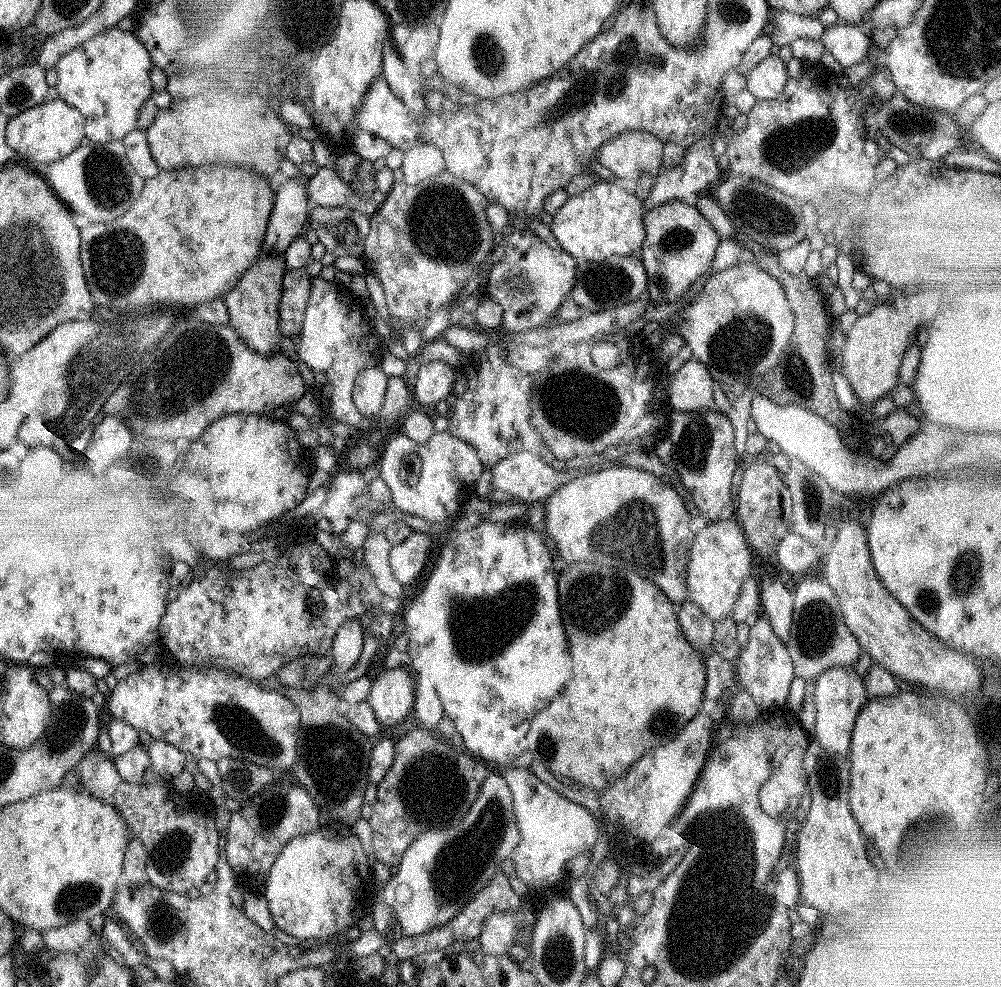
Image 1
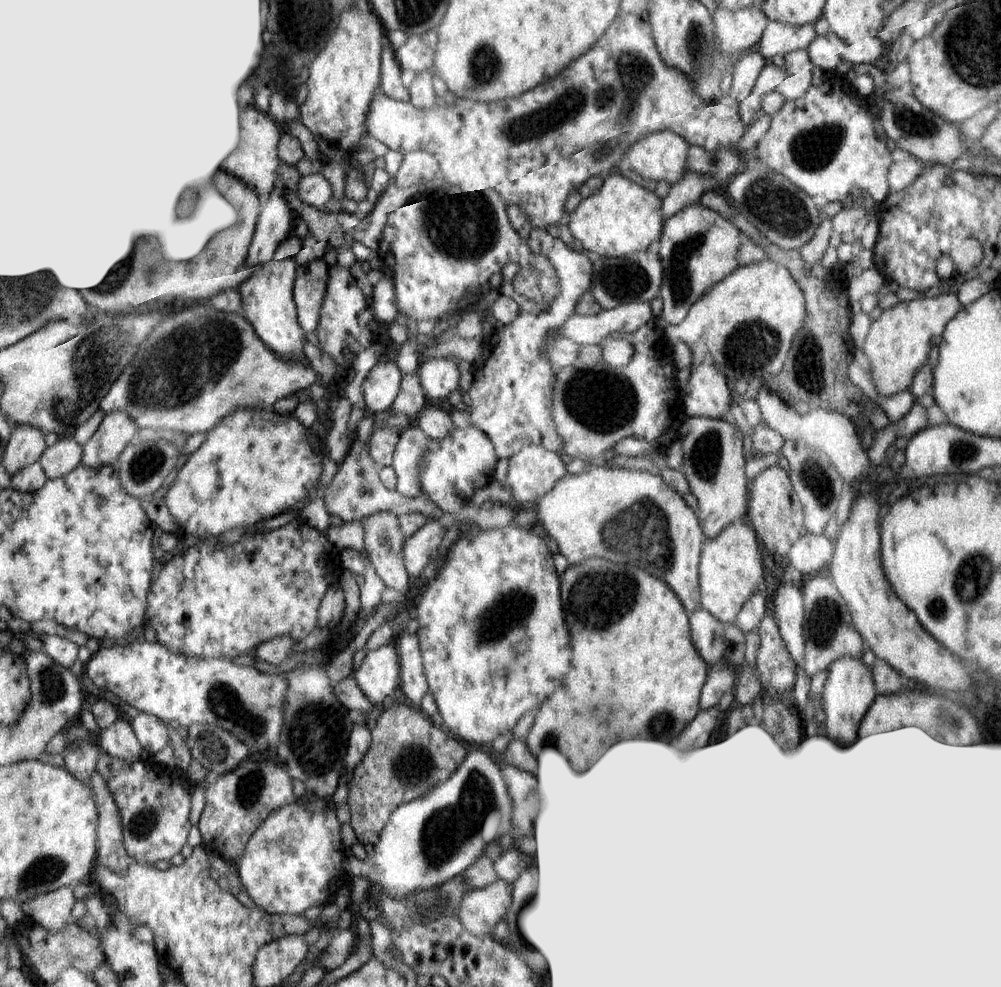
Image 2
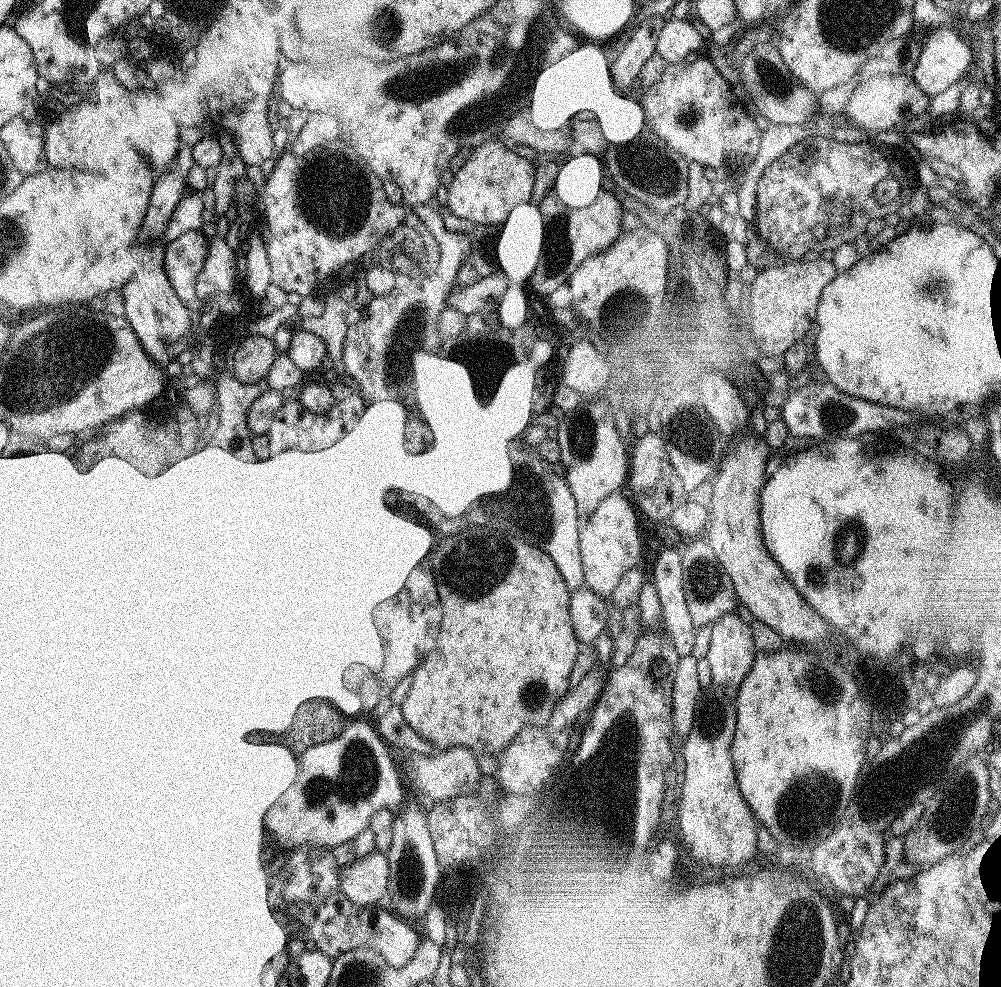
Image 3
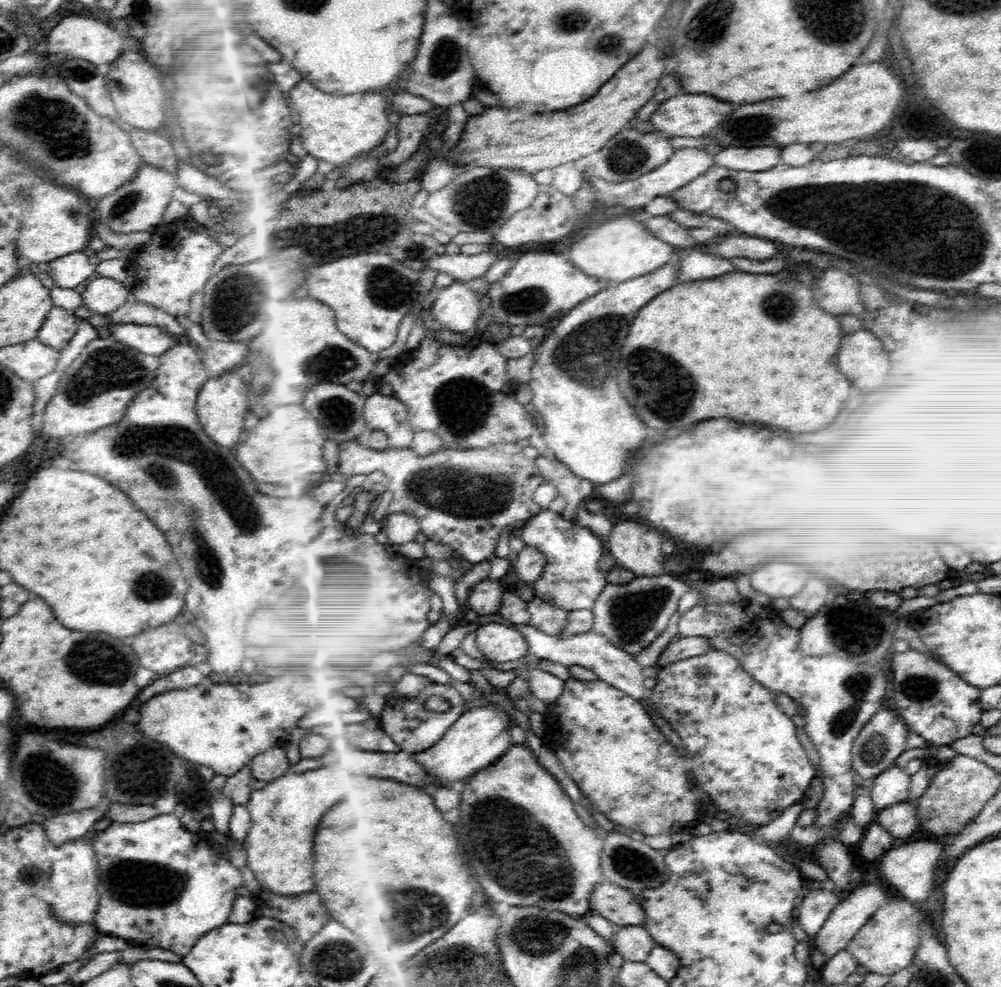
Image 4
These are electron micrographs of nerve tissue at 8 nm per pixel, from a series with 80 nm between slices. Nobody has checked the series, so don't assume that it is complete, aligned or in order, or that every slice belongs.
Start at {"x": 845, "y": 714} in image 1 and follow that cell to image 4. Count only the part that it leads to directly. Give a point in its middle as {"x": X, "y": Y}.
{"x": 686, "y": 114}

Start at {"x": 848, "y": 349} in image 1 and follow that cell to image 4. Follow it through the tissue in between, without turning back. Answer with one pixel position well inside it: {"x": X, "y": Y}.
{"x": 334, "y": 127}

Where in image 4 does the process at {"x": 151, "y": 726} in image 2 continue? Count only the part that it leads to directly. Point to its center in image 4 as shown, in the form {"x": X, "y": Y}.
{"x": 892, "y": 785}

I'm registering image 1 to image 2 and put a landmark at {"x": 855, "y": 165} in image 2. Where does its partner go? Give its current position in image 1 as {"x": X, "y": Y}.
{"x": 839, "y": 164}

